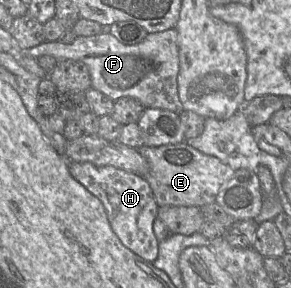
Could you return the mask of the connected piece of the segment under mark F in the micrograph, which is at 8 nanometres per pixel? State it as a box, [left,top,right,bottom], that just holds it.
[19,28,183,114]

